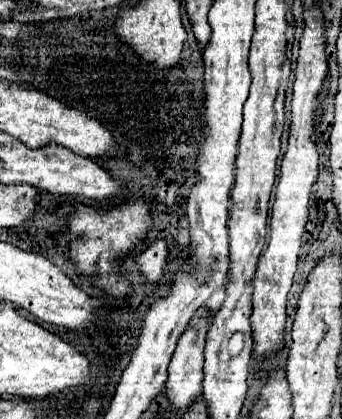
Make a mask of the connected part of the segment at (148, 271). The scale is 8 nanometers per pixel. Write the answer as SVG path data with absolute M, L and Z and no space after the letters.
M156 240L142 254L136 256L136 268L142 272L142 276L148 282L158 282L162 278L164 268L168 264L166 252L168 252L166 242L164 240Z

